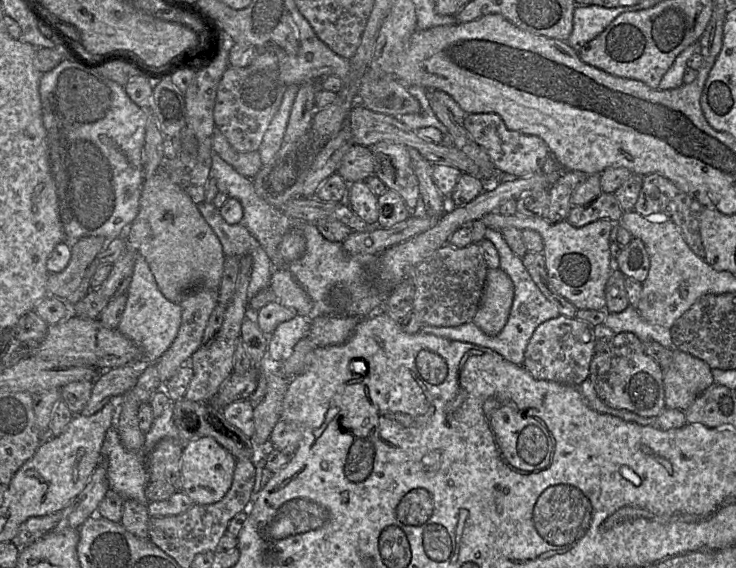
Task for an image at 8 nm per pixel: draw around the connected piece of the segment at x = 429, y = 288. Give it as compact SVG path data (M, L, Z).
M445 244L419 263L411 272L414 281L414 308L424 325L437 327L456 327L473 321L482 298L488 267L479 244L466 247L452 247Z

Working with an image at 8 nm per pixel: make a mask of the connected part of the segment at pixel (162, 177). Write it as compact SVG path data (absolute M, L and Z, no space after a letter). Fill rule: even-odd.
M163 161L155 174L143 181L139 212L127 240L128 247L145 258L169 301L179 303L195 287L219 288L226 259L222 245L197 205L165 174Z

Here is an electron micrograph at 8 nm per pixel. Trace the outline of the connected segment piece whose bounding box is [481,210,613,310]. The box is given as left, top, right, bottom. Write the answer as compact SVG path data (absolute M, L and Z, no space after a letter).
M497 210L481 218L486 227L502 231L507 227L537 231L544 242L542 251L551 285L558 294L578 310L605 310L605 285L611 273L609 235L613 223L598 219L582 227L572 226L566 219L550 223L543 217L527 217L519 214L502 215Z

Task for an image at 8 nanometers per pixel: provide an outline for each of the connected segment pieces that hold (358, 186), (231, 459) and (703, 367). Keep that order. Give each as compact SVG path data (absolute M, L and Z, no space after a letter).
M366 181L349 184L347 204L367 224L378 226L378 196L373 193Z
M212 437L188 441L181 458L181 491L195 504L209 505L220 501L229 491L236 458Z
M672 348L672 361L669 367L662 369L665 407L668 409L687 410L694 400L714 381L711 368L703 360L686 352Z

